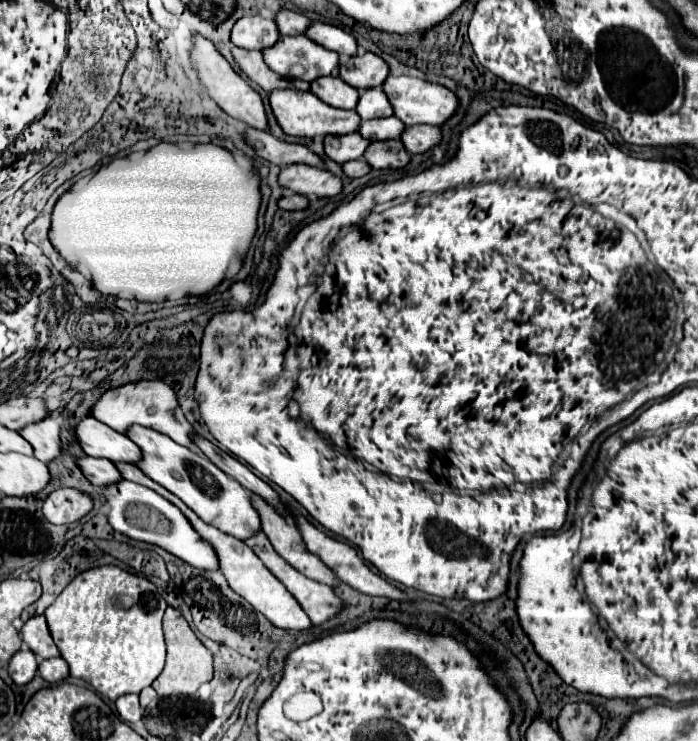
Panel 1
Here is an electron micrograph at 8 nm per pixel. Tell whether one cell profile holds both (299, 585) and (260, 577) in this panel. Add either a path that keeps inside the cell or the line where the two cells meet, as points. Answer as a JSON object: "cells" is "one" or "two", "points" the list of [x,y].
{"cells":"two","points":[[245,541],[245,544],[261,559],[261,562],[275,575],[275,578],[299,602],[305,614],[311,619],[313,628]]}

